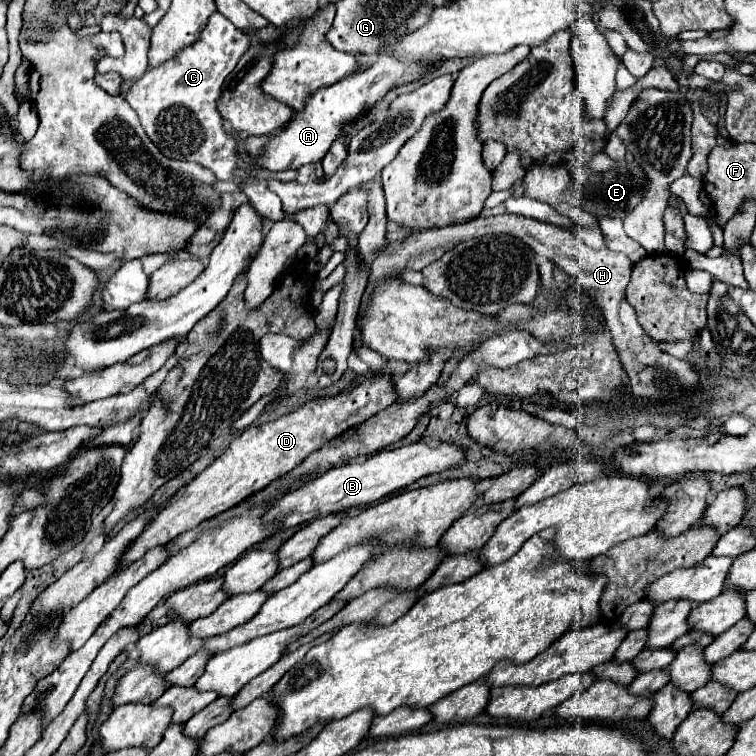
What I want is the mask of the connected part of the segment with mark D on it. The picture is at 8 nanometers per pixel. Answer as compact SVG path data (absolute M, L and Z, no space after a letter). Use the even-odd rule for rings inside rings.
M382 375L382 377L366 379L362 385L358 385L346 395L312 399L302 407L298 407L296 411L272 423L264 423L260 427L254 427L254 425L248 427L230 443L230 447L210 467L206 467L200 475L196 475L164 507L156 511L156 515L150 519L144 531L122 553L122 559L118 559L120 569L140 559L148 549L160 547L162 543L166 543L166 539L174 539L174 535L194 529L198 523L210 517L216 517L218 513L238 505L254 491L266 487L276 477L298 467L310 453L320 449L332 437L340 435L352 425L360 425L368 421L376 413L390 407L394 399L396 395L394 395L392 379L388 375Z

